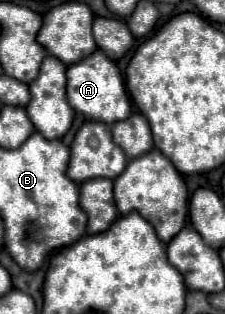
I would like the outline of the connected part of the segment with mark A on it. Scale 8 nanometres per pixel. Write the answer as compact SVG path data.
M96 49L92 55L88 55L84 61L78 61L76 65L68 65L68 103L72 109L86 119L100 121L106 125L112 125L116 121L122 121L130 115L130 97L124 87L124 79L116 67L114 61L110 61L106 55L102 55L100 49Z

